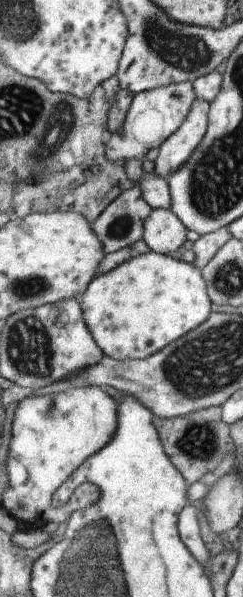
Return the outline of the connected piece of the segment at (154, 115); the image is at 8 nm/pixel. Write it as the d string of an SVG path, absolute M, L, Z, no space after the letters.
M194 82L169 84L135 95L122 129L109 136L107 159L113 163L145 160L151 149L160 148L183 125L197 98Z

